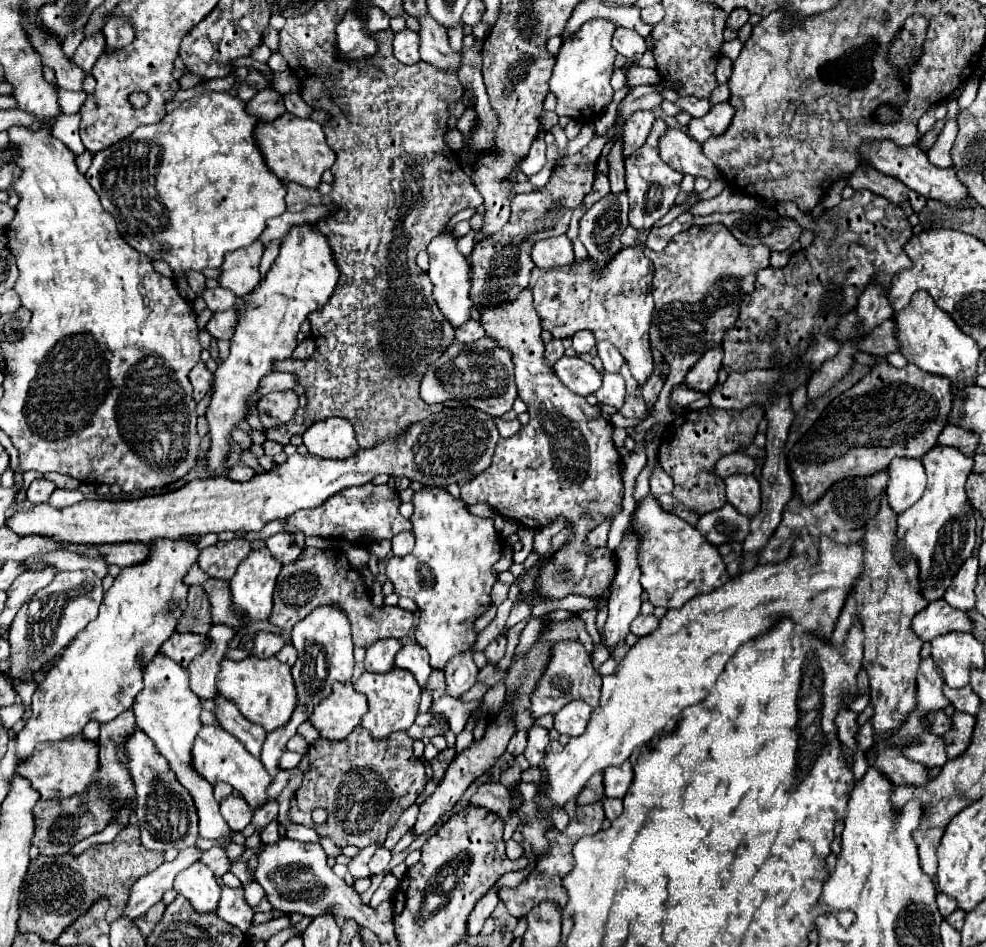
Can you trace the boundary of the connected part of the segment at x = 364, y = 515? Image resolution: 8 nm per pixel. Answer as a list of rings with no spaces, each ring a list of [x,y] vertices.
[[[365,484],[365,486],[353,486],[343,492],[337,492],[331,496],[321,508],[311,508],[311,510],[299,510],[293,516],[287,518],[287,532],[303,532],[305,536],[323,536],[323,538],[339,538],[347,542],[357,542],[361,546],[369,546],[377,540],[383,538],[393,538],[401,532],[411,532],[411,522],[401,516],[399,512],[401,500],[399,494],[389,488],[387,484],[375,486],[375,484]]]

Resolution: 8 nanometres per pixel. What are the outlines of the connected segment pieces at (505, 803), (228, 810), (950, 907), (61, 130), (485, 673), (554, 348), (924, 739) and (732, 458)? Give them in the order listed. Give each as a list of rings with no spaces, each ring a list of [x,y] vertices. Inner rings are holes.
[[[493,782],[481,784],[479,790],[475,792],[475,796],[471,798],[471,804],[473,806],[483,806],[483,808],[487,808],[491,812],[497,812],[503,822],[507,822],[509,816],[511,816],[509,788],[499,784],[499,782],[497,784],[493,784]]]
[[[227,796],[227,798],[223,798],[223,800],[219,802],[219,806],[221,806],[223,818],[227,820],[227,824],[231,826],[233,832],[243,830],[243,828],[251,822],[251,818],[253,818],[251,808],[249,808],[247,802],[245,802],[243,798],[239,798],[239,796]]]
[[[937,894],[937,908],[939,908],[939,912],[941,912],[941,916],[943,918],[947,918],[953,910],[957,910],[957,904],[955,904],[955,900],[951,898],[951,896],[945,896],[945,894]]]
[[[79,114],[55,116],[53,120],[49,120],[49,130],[67,148],[71,148],[75,152],[75,156],[83,154],[83,144],[79,140]]]
[[[487,664],[483,670],[479,670],[479,676],[477,680],[479,682],[485,682],[487,686],[495,686],[499,680],[503,680],[507,676],[507,672],[495,672],[495,666],[493,664]]]
[[[553,338],[553,340],[545,346],[545,358],[547,358],[549,366],[553,366],[555,360],[559,360],[559,358],[563,356],[563,352],[565,352],[565,348],[563,348],[561,340],[559,340],[559,338]]]
[[[923,732],[909,748],[901,748],[903,756],[909,756],[909,760],[925,764],[927,768],[933,766],[943,766],[947,762],[947,752],[945,752],[945,742],[941,736],[935,736],[931,732]]]
[[[735,452],[735,454],[729,454],[729,456],[723,456],[717,466],[715,466],[715,472],[719,476],[731,476],[731,474],[753,474],[757,462],[755,458],[743,454],[743,452]]]

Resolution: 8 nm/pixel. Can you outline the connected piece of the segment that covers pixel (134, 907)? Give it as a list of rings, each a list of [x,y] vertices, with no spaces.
[[[185,848],[179,852],[179,856],[173,862],[165,862],[161,864],[157,870],[141,876],[141,880],[137,880],[131,888],[129,900],[125,904],[125,912],[121,916],[125,918],[139,918],[143,916],[155,902],[161,900],[161,896],[173,888],[173,880],[175,876],[189,868],[193,862],[197,862],[201,856],[201,852],[197,848]]]

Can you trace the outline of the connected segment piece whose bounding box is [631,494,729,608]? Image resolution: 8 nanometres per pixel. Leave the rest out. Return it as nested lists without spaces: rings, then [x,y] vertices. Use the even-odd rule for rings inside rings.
[[[651,494],[639,502],[637,512],[631,518],[633,530],[641,536],[641,586],[649,594],[649,602],[653,606],[681,608],[697,594],[713,592],[729,580],[729,572],[725,572],[719,550],[709,544],[697,528],[689,526],[679,516],[665,512]]]

